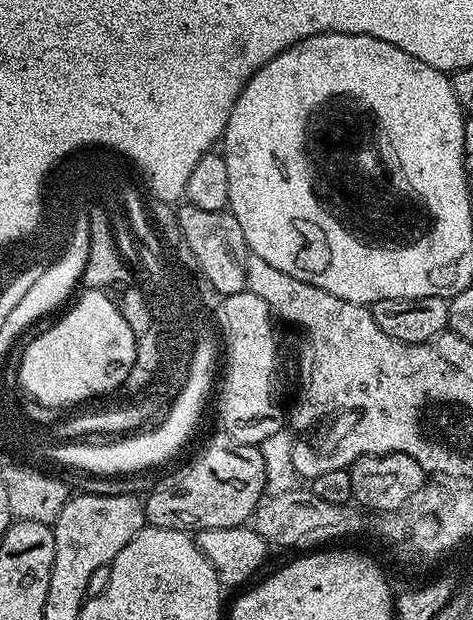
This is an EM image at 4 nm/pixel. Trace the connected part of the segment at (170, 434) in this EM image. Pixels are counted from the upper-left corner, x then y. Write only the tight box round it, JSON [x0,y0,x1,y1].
[54,339,217,475]

